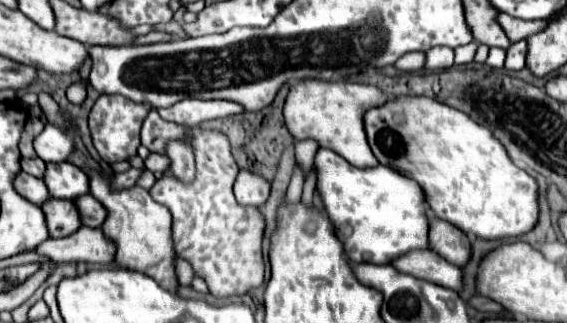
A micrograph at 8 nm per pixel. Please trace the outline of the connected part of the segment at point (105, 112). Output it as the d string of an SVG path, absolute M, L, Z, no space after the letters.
M101 95L95 101L89 113L89 129L91 129L93 145L105 163L113 165L117 161L129 159L131 155L137 155L137 149L141 144L142 123L151 109L150 104L136 103L123 95Z

